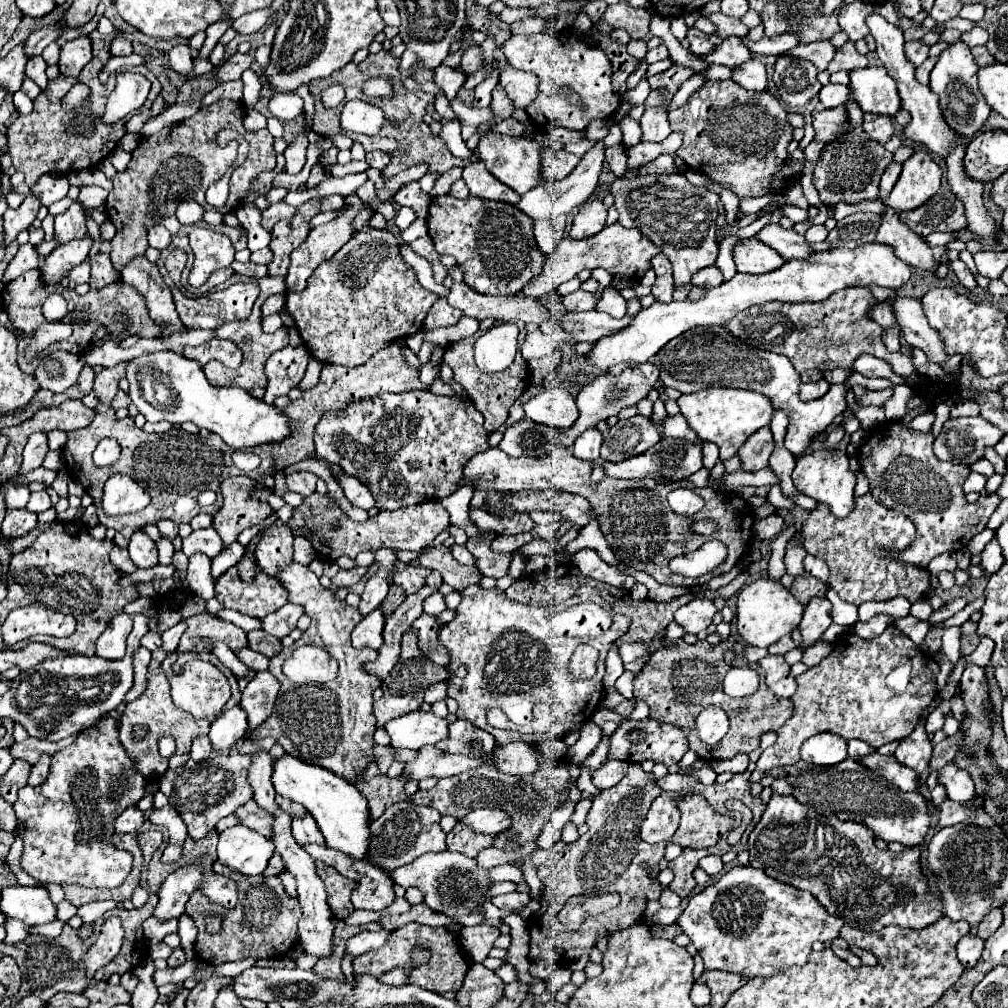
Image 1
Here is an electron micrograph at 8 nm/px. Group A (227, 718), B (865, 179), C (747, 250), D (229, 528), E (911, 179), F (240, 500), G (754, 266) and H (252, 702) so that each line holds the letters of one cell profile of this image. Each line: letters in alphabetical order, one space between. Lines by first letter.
A
B
C G
D F
E
H

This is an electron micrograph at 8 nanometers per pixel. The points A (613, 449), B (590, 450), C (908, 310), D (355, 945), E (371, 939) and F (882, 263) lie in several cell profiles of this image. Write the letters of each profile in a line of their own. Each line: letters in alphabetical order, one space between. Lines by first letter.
A
B
C
D E
F

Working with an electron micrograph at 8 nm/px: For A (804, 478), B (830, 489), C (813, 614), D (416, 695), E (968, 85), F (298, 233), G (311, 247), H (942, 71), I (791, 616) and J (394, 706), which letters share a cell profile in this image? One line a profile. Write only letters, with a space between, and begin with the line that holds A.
A B
C
D J
E H
F
G
I

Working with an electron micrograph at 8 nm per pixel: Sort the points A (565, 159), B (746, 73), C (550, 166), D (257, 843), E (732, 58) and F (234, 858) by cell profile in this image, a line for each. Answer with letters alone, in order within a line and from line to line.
A C
B
D F
E

